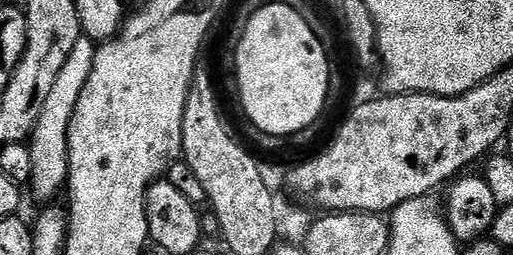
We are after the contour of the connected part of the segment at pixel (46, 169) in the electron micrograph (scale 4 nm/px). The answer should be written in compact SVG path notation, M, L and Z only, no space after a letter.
M81 35L69 53L69 58L65 61L65 66L61 73L57 75L57 80L53 83L52 92L49 93L45 107L41 111L41 117L32 131L29 140L29 151L32 159L32 175L29 182L34 197L40 203L50 202L58 192L66 186L68 175L68 129L69 121L72 120L73 111L77 105L77 97L84 89L85 81L89 79L92 72L93 61L97 45L94 40Z

